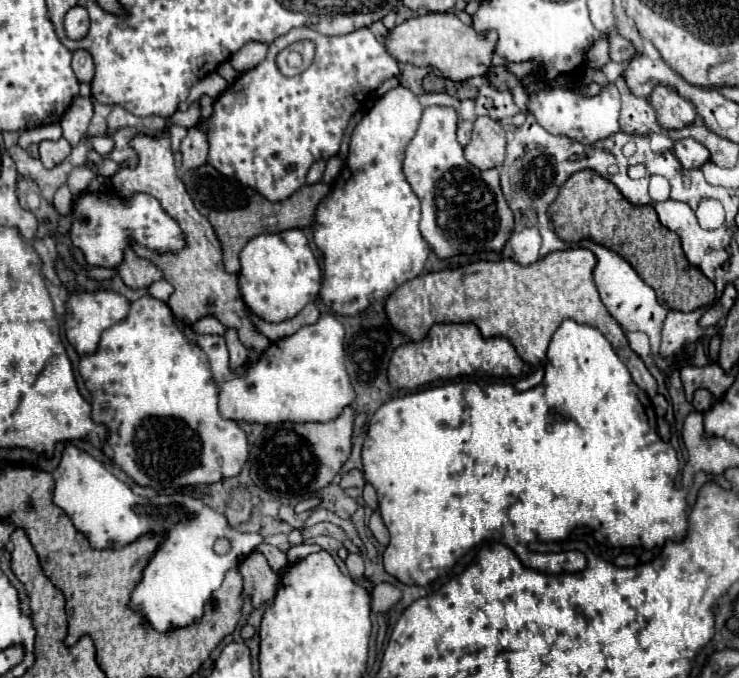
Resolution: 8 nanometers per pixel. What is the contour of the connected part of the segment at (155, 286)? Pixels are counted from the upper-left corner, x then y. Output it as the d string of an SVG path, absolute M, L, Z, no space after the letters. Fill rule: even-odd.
M160 279L160 281L156 281L156 283L152 283L152 285L148 287L148 293L150 293L152 297L164 301L164 303L166 303L168 297L172 295L172 291L174 291L174 287L172 287L166 279Z

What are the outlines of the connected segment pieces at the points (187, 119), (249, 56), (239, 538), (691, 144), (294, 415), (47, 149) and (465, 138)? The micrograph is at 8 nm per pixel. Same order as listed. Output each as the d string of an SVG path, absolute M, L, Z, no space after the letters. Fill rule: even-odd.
M194 101L190 107L188 107L188 111L176 111L174 115L172 115L172 123L176 123L176 125L180 125L180 123L198 123L200 121L200 101Z
M250 41L246 43L242 49L238 49L232 57L230 57L230 65L238 71L244 73L252 67L256 67L268 53L268 45L260 43L260 41Z
M68 445L64 449L62 461L56 469L54 503L70 517L76 529L80 529L80 533L88 537L94 549L120 549L124 545L130 545L132 541L138 541L146 533L162 535L162 543L144 567L140 585L136 585L136 589L132 591L130 601L132 609L136 609L136 613L140 613L156 631L180 629L198 621L204 615L206 603L212 603L212 593L222 585L226 571L238 567L264 541L260 533L236 531L222 513L210 509L202 499L190 495L158 495L150 499L136 495L126 483L116 479L98 459L74 445ZM220 537L226 537L232 543L232 549L226 555L216 555L212 549L214 541Z
M680 139L674 143L674 155L684 165L684 169L700 169L710 161L710 153L704 145L694 139Z
M330 313L322 315L318 323L298 329L294 335L274 341L244 375L236 375L228 367L228 349L222 335L196 335L184 323L178 321L178 325L210 357L214 379L220 383L220 413L224 419L264 425L280 421L324 423L336 419L356 397L344 367L344 327Z
M40 141L38 147L40 147L40 159L46 167L54 167L56 163L60 163L70 153L70 145L52 143L52 141Z
M460 121L460 123L458 123L458 143L460 143L462 147L468 145L470 133L472 133L472 123L470 123L470 121Z

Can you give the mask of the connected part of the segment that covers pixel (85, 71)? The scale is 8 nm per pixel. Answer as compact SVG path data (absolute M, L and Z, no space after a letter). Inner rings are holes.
M78 49L74 51L74 57L72 57L72 71L76 75L76 79L80 83L90 83L92 77L94 77L94 63L92 63L92 55L84 49Z

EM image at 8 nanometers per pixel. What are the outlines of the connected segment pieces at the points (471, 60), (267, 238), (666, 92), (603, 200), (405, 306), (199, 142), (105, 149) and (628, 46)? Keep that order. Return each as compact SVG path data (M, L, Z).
M426 13L420 17L406 19L404 23L392 27L386 35L386 49L388 53L408 65L416 67L432 67L438 69L438 73L452 81L466 81L476 75L484 75L492 65L490 59L494 55L496 45L496 33L480 35L472 27L464 25L456 15L448 13Z
M288 229L280 233L258 235L248 241L240 253L242 269L238 273L240 291L246 307L254 311L256 317L280 323L292 319L306 303L314 301L320 289L320 267L314 259L308 239L302 229Z
M656 85L650 95L650 105L656 109L662 129L682 129L692 125L698 115L692 101L684 99L680 93L676 93L676 89L668 85Z
M584 169L574 173L564 187L560 187L558 197L548 207L548 215L554 223L554 233L562 241L572 243L588 237L594 243L620 253L620 257L640 273L642 281L652 285L660 305L678 311L694 311L716 299L714 283L688 263L680 247L680 237L658 221L654 207L632 205L622 197L616 185L600 177L596 171Z
M590 249L554 251L530 267L522 267L512 259L504 259L504 261L496 261L496 263L478 261L478 263L472 263L468 267L458 267L452 271L426 273L426 275L412 279L412 281L406 281L404 285L400 285L396 289L394 295L390 295L390 299L386 301L386 311L388 311L390 323L400 333L408 335L412 341L422 341L434 323L474 323L480 329L480 335L484 339L492 339L492 337L508 339L514 345L520 359L530 363L530 365L538 365L540 361L544 361L548 343L550 343L554 331L558 329L558 325L564 319L574 319L576 323L592 325L598 331L602 331L602 335L612 343L618 357L626 363L628 371L632 373L634 383L642 391L646 391L648 397L654 397L656 395L656 379L648 373L644 361L630 349L622 325L606 311L604 303L600 301L600 295L598 295L598 289L596 289L594 277L592 277L594 267L596 267L596 255Z
M198 127L188 129L188 135L182 139L180 153L182 153L184 169L198 169L200 165L204 165L206 157L208 157L206 133L202 133Z
M92 137L92 139L88 139L88 145L92 149L96 149L100 155L106 155L114 149L114 139L112 137Z
M612 33L608 41L610 41L610 57L612 57L612 61L626 61L628 51L636 51L634 45L628 39L620 37L618 33Z

